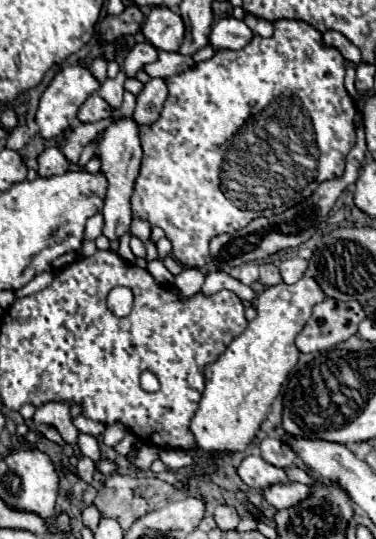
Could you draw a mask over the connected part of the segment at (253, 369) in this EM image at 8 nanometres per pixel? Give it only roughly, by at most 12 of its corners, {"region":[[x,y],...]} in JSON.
{"region":[[266,288],[258,316],[206,366],[190,424],[204,452],[244,452],[298,362],[326,294]]}

